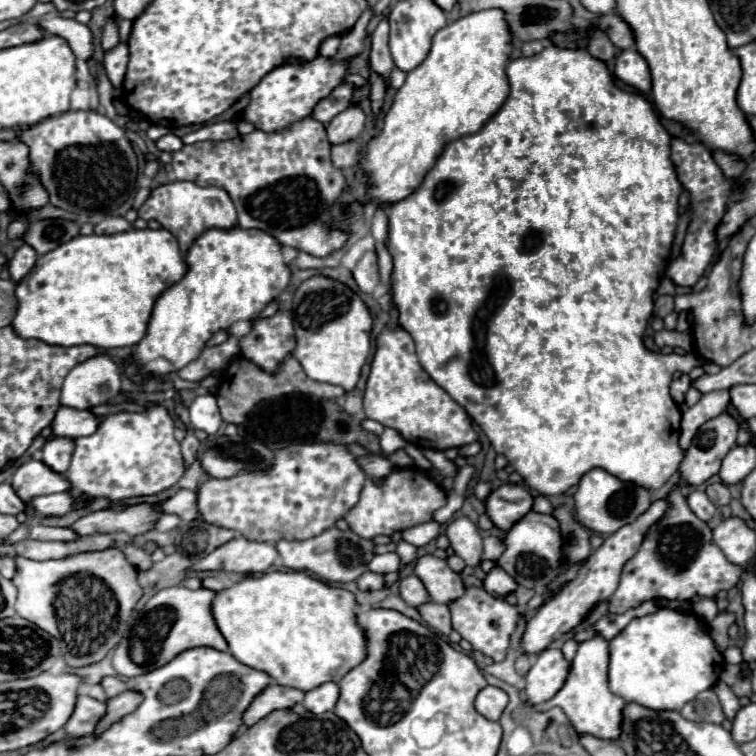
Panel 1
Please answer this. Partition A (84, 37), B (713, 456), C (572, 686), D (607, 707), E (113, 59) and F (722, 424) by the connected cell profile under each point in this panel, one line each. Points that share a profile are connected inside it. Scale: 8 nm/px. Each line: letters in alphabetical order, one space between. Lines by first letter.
A
B F
C D
E

